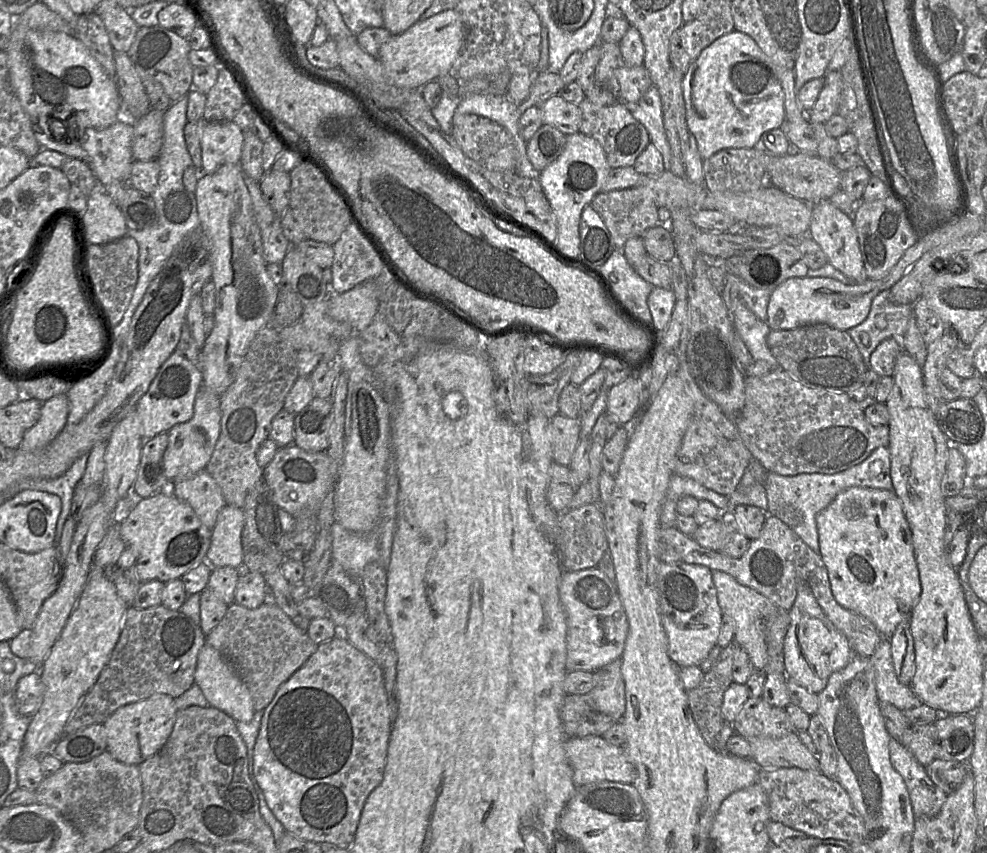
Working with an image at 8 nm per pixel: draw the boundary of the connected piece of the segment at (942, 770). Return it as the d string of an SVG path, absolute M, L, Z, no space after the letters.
M935 759L925 767L931 780L948 796L954 793L971 771L969 761Z

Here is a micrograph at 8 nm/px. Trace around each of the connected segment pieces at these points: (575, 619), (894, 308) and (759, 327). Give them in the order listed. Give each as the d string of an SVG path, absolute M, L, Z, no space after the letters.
M597 567L563 571L559 597L567 622L567 672L595 672L610 662L621 659L629 625L616 583Z
M886 289L874 297L866 319L859 325L847 330L848 334L857 345L868 368L870 368L871 354L883 340L891 337L901 339L905 335L909 319L912 316L912 309L913 305L896 304L892 302L890 289Z
M740 298L735 306L734 320L735 331L746 345L753 360L764 361L774 369L780 368L766 343L770 327L765 321L757 318Z

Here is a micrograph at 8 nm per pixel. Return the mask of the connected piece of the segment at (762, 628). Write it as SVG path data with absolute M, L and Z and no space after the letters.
M712 570L712 580L723 615L731 617L735 622L734 639L747 652L754 668L763 669L767 662L766 628L771 617L775 616L778 610L782 608L779 608L757 591L739 584L732 576L725 572Z

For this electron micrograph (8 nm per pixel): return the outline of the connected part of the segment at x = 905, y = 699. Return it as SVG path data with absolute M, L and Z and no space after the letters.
M889 638L880 640L875 652L869 657L875 675L876 691L880 702L887 702L901 711L922 704L910 685L902 684L895 673Z

